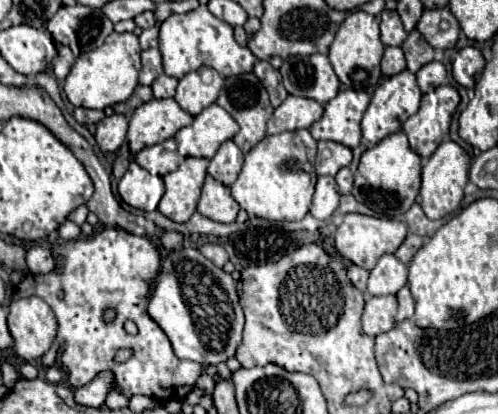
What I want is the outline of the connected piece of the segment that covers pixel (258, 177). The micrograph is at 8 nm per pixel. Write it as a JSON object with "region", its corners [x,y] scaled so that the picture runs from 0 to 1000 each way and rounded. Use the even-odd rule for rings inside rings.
{"region":[[[622,314],[566,319],[522,338],[490,382],[490,401],[462,449],[470,483],[502,522],[534,531],[606,531],[627,493],[635,444],[635,338]]]}

